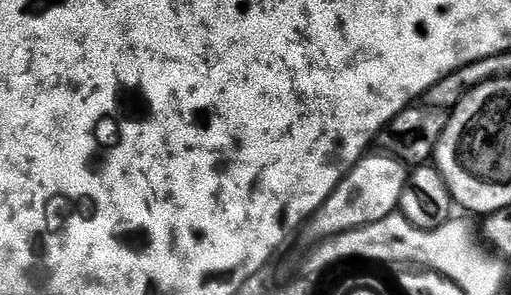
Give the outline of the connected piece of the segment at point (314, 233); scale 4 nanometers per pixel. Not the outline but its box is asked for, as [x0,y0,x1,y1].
[306,155,409,239]

